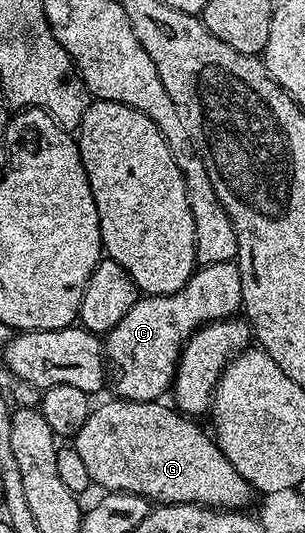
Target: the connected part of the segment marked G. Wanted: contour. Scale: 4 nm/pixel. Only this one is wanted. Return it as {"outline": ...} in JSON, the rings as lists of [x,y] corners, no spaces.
{"outline":[[[113,399],[114,401],[106,401],[102,406],[91,408],[88,419],[84,423],[84,427],[80,427],[80,431],[75,433],[72,438],[72,447],[80,455],[80,459],[84,462],[84,467],[88,467],[88,475],[91,482],[95,486],[103,485],[101,488],[106,491],[121,491],[124,493],[138,493],[140,496],[149,499],[154,503],[165,503],[168,505],[179,505],[180,503],[188,503],[193,501],[195,505],[208,505],[219,509],[237,509],[245,506],[245,501],[252,494],[252,486],[240,476],[232,467],[232,463],[228,463],[228,459],[220,451],[218,442],[214,440],[209,432],[206,433],[197,425],[197,420],[191,419],[187,414],[179,411],[177,408],[162,405],[161,400],[156,401],[123,401],[121,399]]]}

